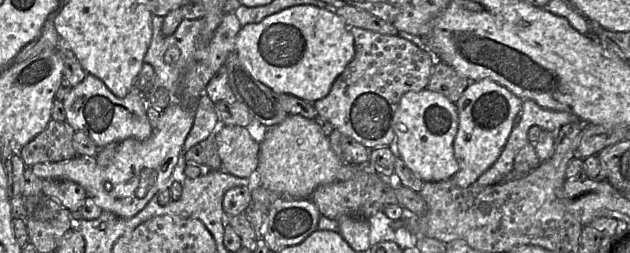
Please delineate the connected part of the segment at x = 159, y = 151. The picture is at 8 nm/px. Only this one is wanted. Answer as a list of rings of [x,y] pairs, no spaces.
[[[172,102],[165,110],[157,125],[157,129],[146,140],[129,138],[119,142],[118,150],[110,163],[102,167],[93,156],[80,156],[57,163],[38,163],[28,168],[41,179],[68,180],[81,185],[92,197],[95,203],[104,211],[111,212],[123,218],[131,218],[139,213],[159,191],[169,188],[176,182],[172,178],[173,171],[181,157],[184,157],[184,144],[193,125],[193,112],[178,103]]]

